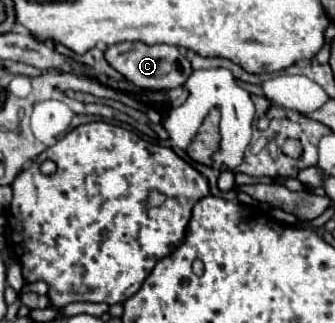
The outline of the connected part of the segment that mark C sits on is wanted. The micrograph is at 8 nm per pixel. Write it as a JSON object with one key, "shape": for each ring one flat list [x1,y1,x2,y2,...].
{"shape":[[119,42,107,48,105,60,131,84,143,90,171,90,183,86,185,80,191,76,193,68,189,60,179,52,177,46,169,44,153,44,147,46,143,42]]}

